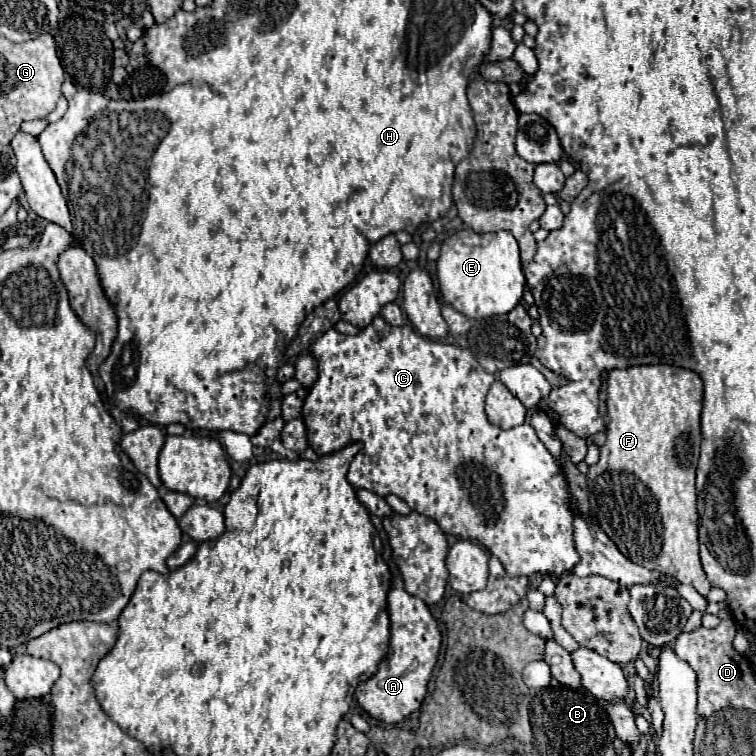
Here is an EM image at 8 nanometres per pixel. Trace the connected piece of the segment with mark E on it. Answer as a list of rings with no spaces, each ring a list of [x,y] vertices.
[[[460,230],[448,236],[442,242],[442,252],[436,262],[436,268],[444,300],[452,308],[474,320],[508,314],[520,302],[526,284],[520,266],[518,242],[508,230],[492,234],[476,234],[472,230]]]

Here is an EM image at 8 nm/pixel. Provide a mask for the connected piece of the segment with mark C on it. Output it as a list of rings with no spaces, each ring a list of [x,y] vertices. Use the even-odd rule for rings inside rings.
[[[376,316],[374,322],[370,326],[366,326],[364,330],[360,330],[360,334],[356,334],[356,336],[340,334],[334,328],[326,330],[322,336],[318,336],[318,340],[310,346],[310,350],[318,362],[318,380],[310,386],[304,406],[302,406],[302,420],[306,424],[308,444],[314,448],[314,452],[318,456],[324,456],[324,454],[340,450],[346,444],[352,444],[356,440],[364,442],[364,448],[358,452],[358,456],[354,458],[354,462],[348,470],[348,480],[354,488],[370,490],[370,492],[378,494],[380,498],[384,498],[388,494],[402,498],[410,506],[410,510],[432,518],[444,534],[452,534],[456,538],[464,538],[464,540],[470,540],[470,542],[476,542],[476,544],[488,548],[490,554],[494,554],[502,562],[508,576],[532,576],[532,574],[560,576],[560,574],[570,572],[574,568],[574,564],[578,562],[578,554],[574,550],[574,540],[572,540],[572,512],[566,504],[568,486],[564,482],[564,476],[560,474],[558,466],[554,464],[552,454],[538,440],[538,436],[534,434],[530,424],[522,424],[522,426],[516,426],[506,432],[506,430],[488,422],[486,412],[484,412],[484,398],[486,398],[490,384],[496,380],[496,374],[486,372],[480,366],[480,362],[476,360],[476,356],[470,352],[470,348],[462,348],[462,346],[448,344],[442,340],[424,338],[410,324],[392,326],[382,316]]]

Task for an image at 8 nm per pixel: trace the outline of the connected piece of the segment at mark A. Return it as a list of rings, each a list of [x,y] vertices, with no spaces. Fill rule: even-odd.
[[[402,578],[398,580],[398,584],[394,582],[388,592],[388,614],[390,614],[390,650],[386,658],[380,662],[378,672],[356,688],[356,700],[360,708],[368,712],[372,718],[386,724],[400,724],[414,710],[420,708],[426,696],[428,680],[438,660],[442,636],[428,606],[420,598],[414,598],[404,590]]]

